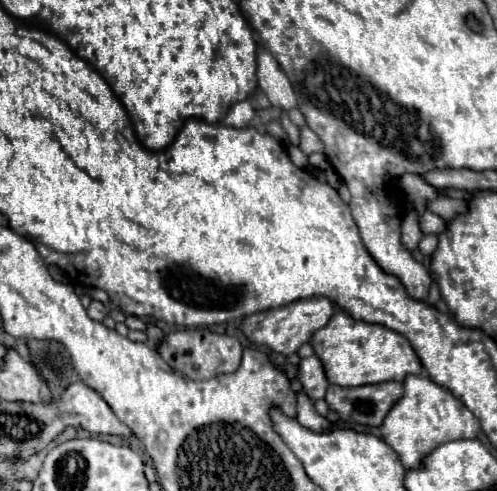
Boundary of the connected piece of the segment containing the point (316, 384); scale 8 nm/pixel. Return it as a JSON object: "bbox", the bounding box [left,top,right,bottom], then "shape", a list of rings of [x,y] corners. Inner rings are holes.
{"bbox":[296,356,328,400],"shape":[[[316,356],[302,358],[302,360],[300,360],[298,370],[296,370],[296,380],[302,384],[304,392],[306,392],[312,400],[324,398],[328,380],[326,380],[324,370],[322,370],[322,364],[320,364],[320,360],[318,360]]]}

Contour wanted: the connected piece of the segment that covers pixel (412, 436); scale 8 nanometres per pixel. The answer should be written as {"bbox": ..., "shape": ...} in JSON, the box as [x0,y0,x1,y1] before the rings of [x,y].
{"bbox":[380,376,480,468],"shape":[[[406,376],[404,380],[404,396],[392,406],[384,424],[380,426],[382,440],[394,448],[400,456],[404,468],[416,468],[436,444],[446,444],[448,440],[462,440],[462,438],[476,438],[480,432],[478,418],[448,392],[446,388],[438,386],[426,376]]]}

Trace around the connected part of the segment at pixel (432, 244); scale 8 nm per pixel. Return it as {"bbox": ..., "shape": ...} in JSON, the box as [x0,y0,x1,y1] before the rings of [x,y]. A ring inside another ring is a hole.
{"bbox":[420,234,436,256],"shape":[[[426,234],[422,240],[420,240],[420,252],[424,256],[430,256],[436,252],[436,234]]]}

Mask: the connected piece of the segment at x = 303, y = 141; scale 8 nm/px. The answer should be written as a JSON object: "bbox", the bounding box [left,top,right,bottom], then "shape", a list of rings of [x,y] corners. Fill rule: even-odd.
{"bbox":[300,126,322,154],"shape":[[[304,126],[300,130],[300,150],[304,154],[312,154],[312,152],[320,152],[322,150],[322,140],[308,126]]]}

